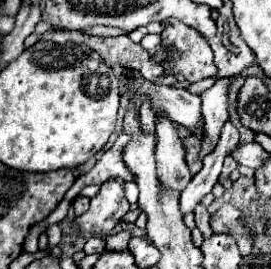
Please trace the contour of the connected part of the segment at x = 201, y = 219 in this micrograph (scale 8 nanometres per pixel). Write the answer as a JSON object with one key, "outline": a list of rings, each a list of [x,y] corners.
{"outline":[[[198,203],[194,209],[194,215],[196,215],[196,227],[202,231],[204,239],[210,239],[214,235],[212,227],[210,227],[210,213],[206,211],[206,207],[202,203]]]}

